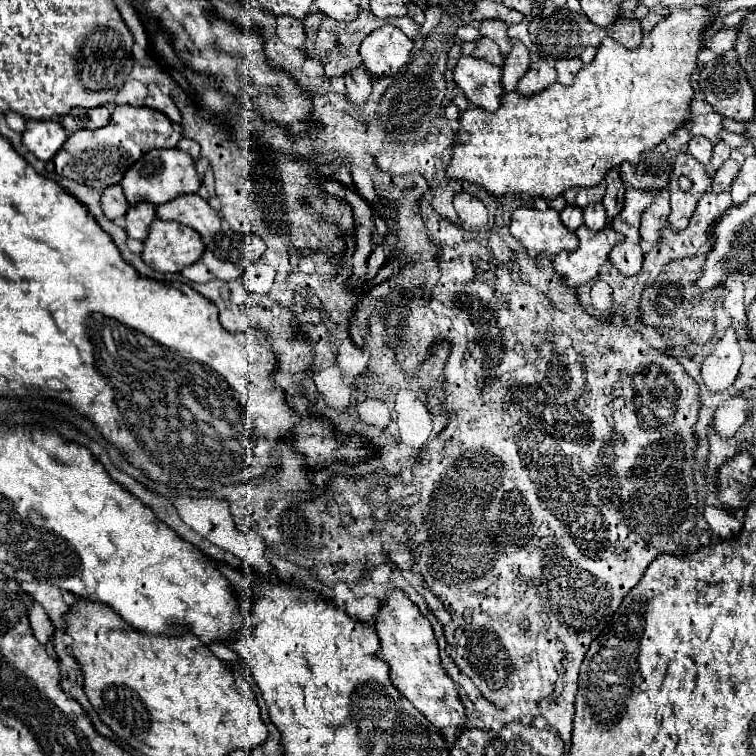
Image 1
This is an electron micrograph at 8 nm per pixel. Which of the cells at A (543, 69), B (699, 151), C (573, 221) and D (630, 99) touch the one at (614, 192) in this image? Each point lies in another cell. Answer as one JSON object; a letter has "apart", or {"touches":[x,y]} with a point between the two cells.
{"A":"apart","B":"apart","C":"apart","D":{"touches":[608,172]}}

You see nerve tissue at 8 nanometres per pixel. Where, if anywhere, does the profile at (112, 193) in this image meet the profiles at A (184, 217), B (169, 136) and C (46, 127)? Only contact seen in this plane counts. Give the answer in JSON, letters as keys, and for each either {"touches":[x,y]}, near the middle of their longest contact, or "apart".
{"A":"apart","B":{"touches":[110,185]},"C":"apart"}

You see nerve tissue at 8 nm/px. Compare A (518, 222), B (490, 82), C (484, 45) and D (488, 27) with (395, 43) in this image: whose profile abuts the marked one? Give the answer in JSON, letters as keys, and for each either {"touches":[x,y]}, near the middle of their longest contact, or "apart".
{"A":"apart","B":"apart","C":"apart","D":"apart"}

